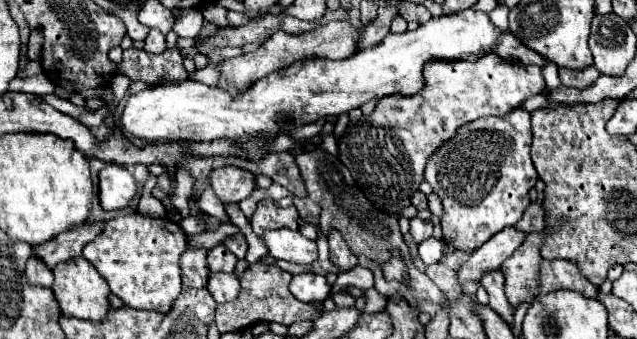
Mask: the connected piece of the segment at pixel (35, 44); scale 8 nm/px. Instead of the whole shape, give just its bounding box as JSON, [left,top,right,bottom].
[28,31,42,61]

